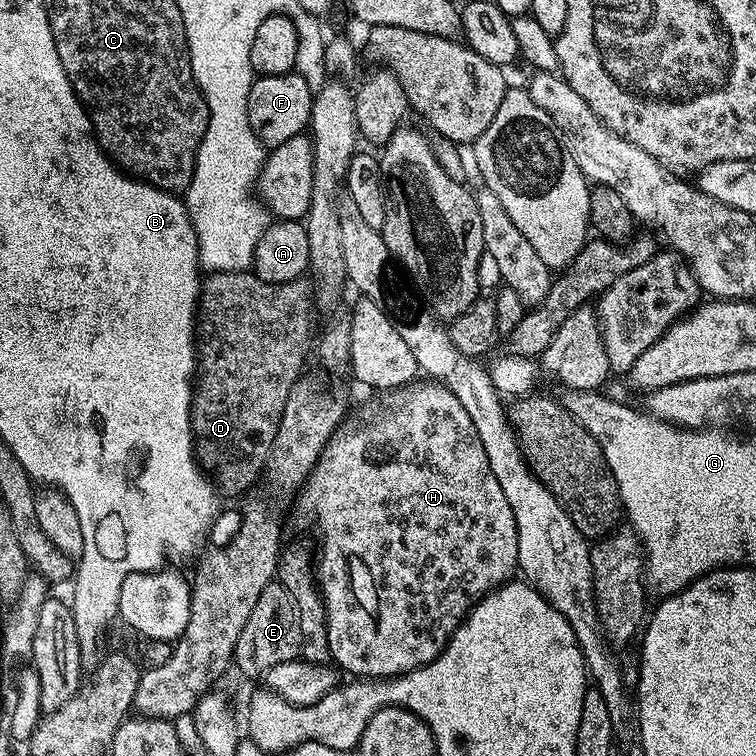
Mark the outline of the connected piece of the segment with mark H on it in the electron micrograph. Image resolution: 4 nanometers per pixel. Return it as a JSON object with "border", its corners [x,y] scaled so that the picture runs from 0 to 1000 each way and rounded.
{"border":[[[556,507],[520,517],[515,522],[519,525],[493,550],[487,550],[472,561],[456,560],[446,569],[434,581],[434,589],[426,595],[421,611],[413,618],[413,626],[389,661],[393,680],[402,688],[418,688],[418,698],[423,702],[423,735],[421,730],[415,755],[431,807],[435,869],[446,885],[456,884],[458,888],[467,889],[464,893],[471,897],[529,894],[533,889],[577,873],[626,799],[661,774],[673,771],[685,751],[685,696],[680,690],[680,675],[675,675],[675,664],[669,664],[669,653],[664,653],[664,643],[659,643],[653,622],[648,622],[643,595],[638,595],[638,579],[632,579],[632,569],[627,569],[622,548],[611,542],[611,532],[601,526],[589,508]]]}

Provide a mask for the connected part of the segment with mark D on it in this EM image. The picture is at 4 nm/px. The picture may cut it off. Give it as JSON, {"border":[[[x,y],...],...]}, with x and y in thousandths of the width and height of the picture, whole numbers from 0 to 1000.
{"border":[[[332,358],[325,360],[283,360],[269,366],[265,378],[265,399],[262,403],[262,422],[259,425],[259,474],[262,491],[257,499],[257,517],[254,521],[254,574],[259,594],[259,612],[283,636],[287,647],[302,651],[323,651],[339,634],[345,634],[351,623],[354,602],[362,585],[362,574],[368,574],[368,558],[373,553],[373,542],[378,537],[378,526],[384,526],[384,516],[389,505],[403,491],[402,475],[409,475],[407,448],[413,444],[413,397],[415,402],[415,381],[406,369],[385,370],[372,376],[347,373]]]}

